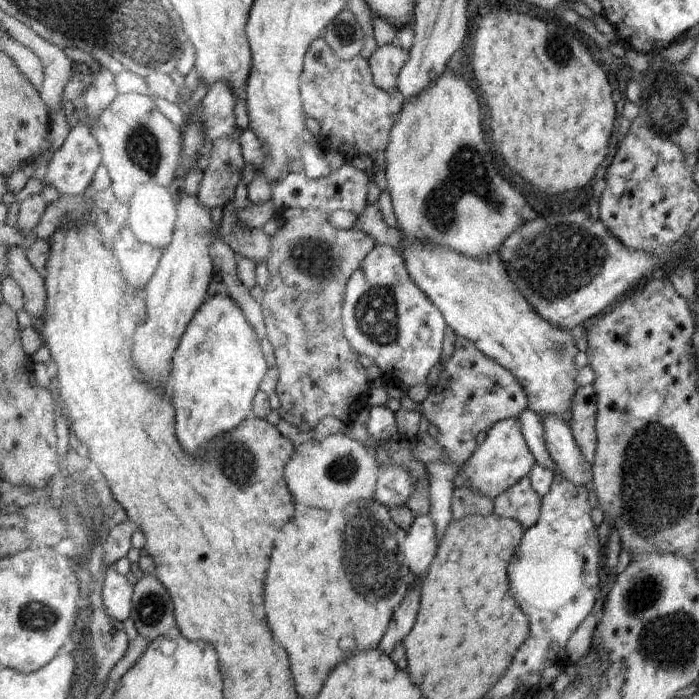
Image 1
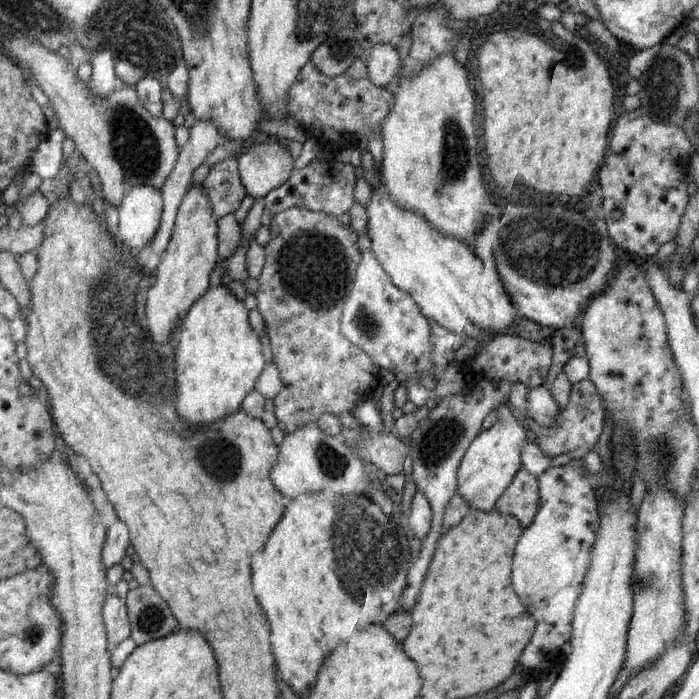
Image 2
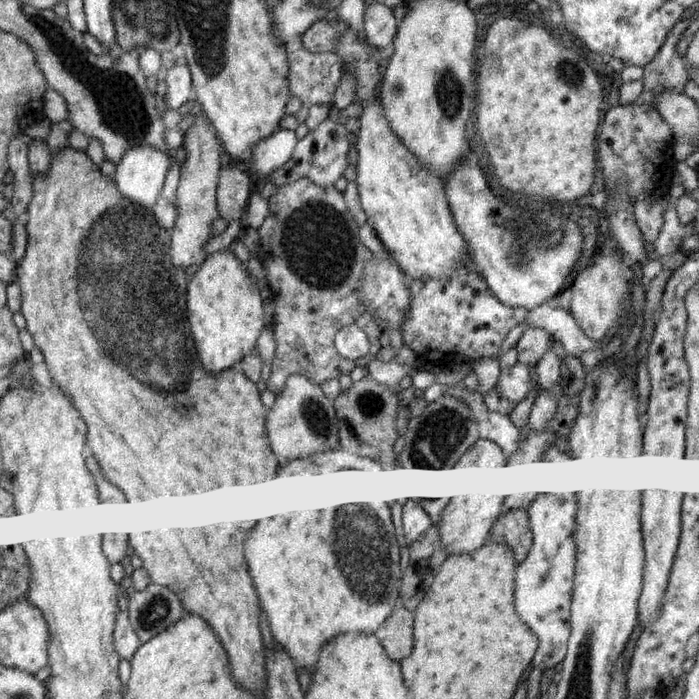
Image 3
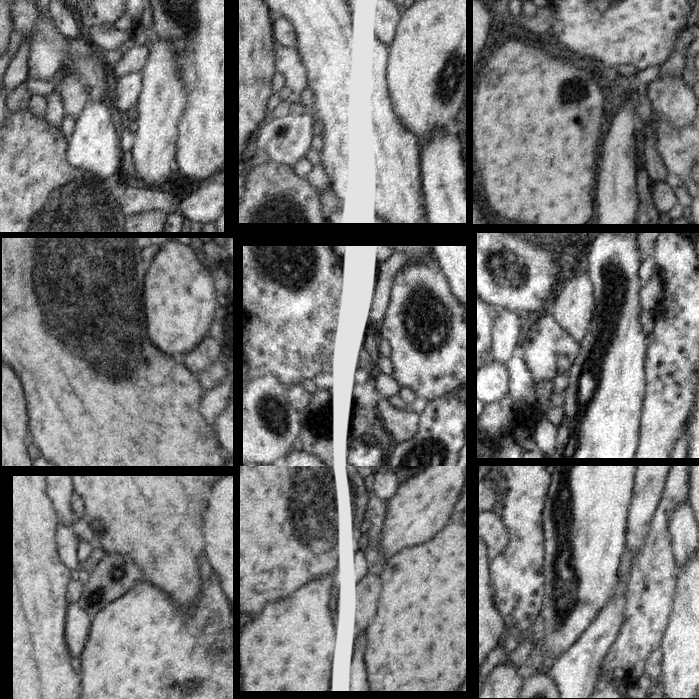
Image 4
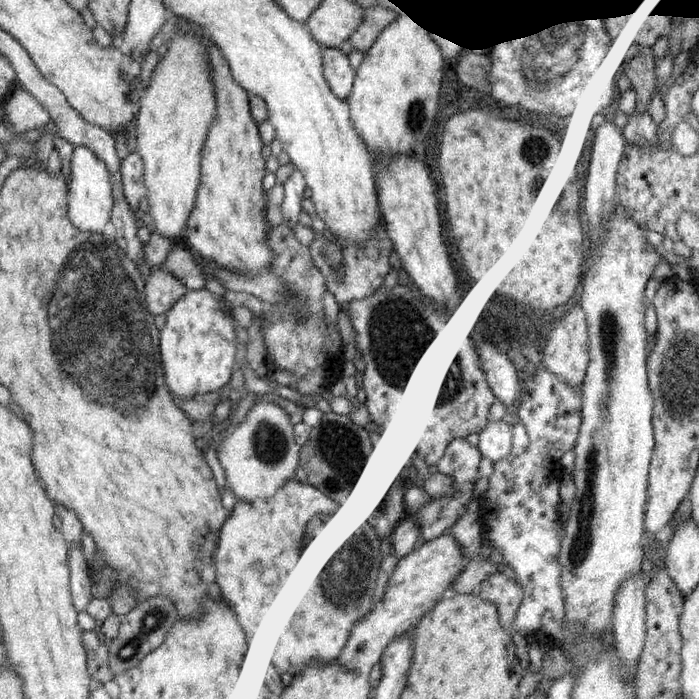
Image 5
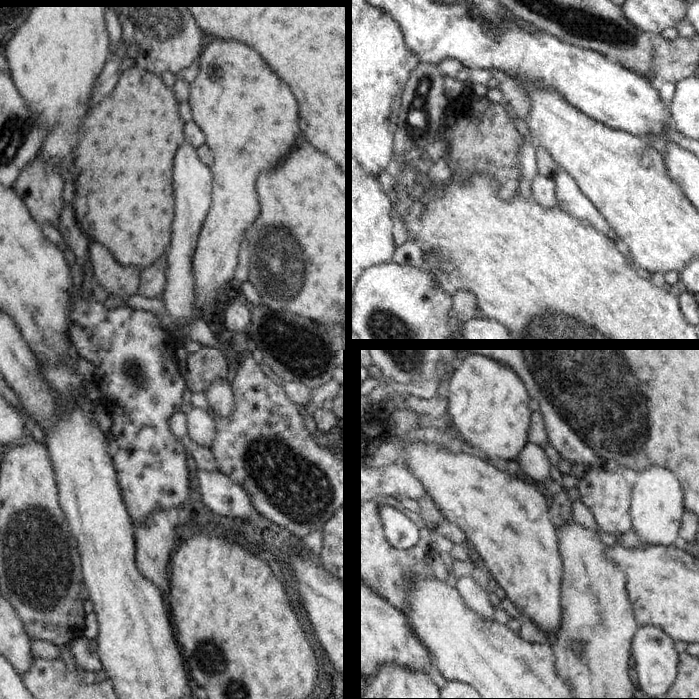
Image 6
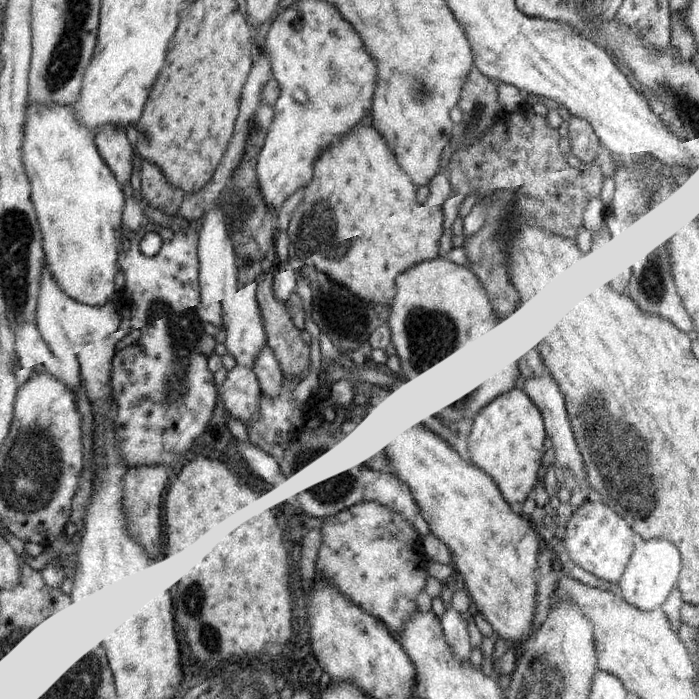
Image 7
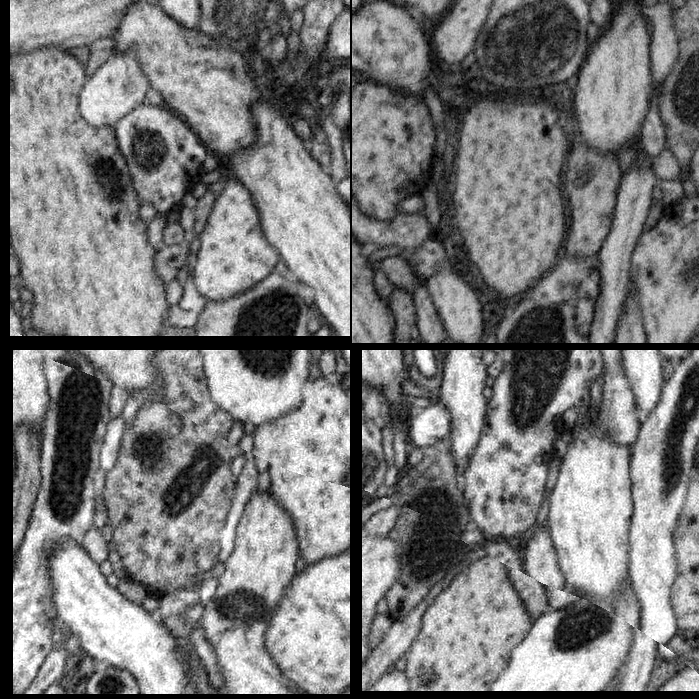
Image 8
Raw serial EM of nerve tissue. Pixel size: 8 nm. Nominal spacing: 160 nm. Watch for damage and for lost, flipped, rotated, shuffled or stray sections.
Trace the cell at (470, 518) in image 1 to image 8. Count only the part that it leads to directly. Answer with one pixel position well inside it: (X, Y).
(466, 643)

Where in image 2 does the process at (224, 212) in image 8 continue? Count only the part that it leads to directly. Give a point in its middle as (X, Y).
(221, 360)

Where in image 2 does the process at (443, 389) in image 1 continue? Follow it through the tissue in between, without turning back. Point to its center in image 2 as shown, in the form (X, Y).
(440, 441)

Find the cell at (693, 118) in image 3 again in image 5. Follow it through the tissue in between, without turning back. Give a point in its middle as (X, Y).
(639, 129)

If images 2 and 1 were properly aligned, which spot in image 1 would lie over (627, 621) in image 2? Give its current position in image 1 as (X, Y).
(624, 631)

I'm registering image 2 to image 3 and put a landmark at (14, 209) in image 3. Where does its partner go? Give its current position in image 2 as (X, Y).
(12, 233)

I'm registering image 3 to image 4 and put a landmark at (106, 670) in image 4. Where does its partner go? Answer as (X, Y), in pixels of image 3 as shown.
(160, 690)

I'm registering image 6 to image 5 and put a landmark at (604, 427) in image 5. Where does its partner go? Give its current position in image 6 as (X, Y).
(93, 474)

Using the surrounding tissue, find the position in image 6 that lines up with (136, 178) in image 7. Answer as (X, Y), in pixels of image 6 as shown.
(89, 251)

